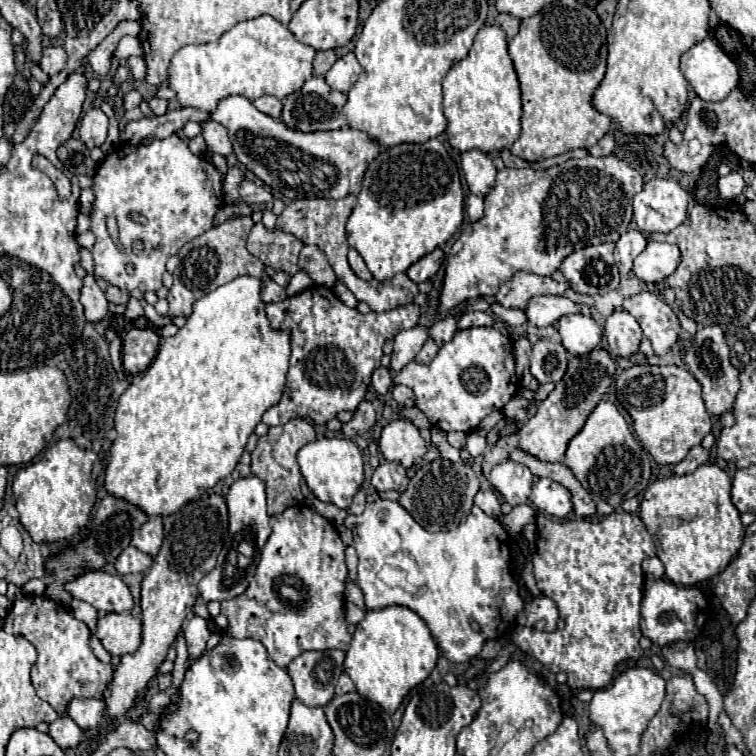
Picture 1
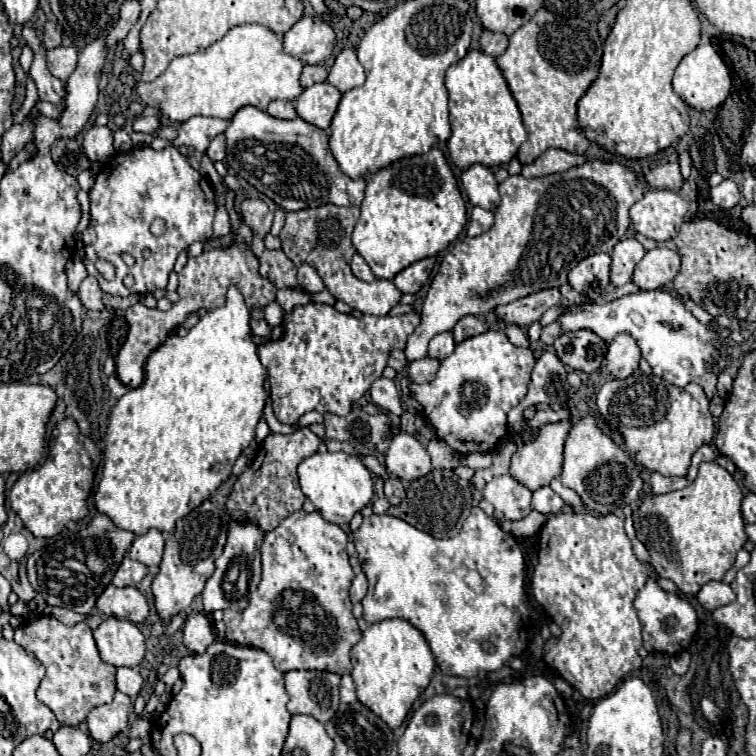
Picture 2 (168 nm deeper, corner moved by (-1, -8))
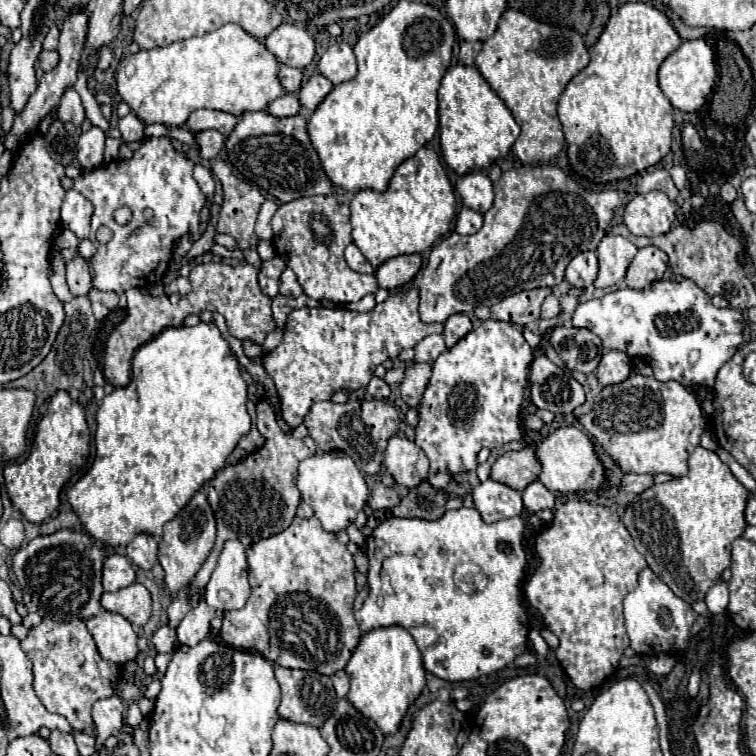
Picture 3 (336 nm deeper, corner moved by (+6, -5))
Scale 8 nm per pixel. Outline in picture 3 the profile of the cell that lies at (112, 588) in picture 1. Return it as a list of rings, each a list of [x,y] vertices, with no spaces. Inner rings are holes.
[[[133,583],[115,593],[103,593],[101,607],[105,611],[123,615],[131,625],[141,627],[151,617],[151,595],[143,585]]]

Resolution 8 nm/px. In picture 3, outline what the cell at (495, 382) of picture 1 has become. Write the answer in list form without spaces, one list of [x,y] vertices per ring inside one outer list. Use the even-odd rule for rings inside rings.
[[[495,319],[483,321],[481,327],[469,331],[461,341],[457,341],[451,349],[437,357],[437,361],[433,363],[433,377],[419,403],[419,425],[415,429],[415,445],[425,451],[433,471],[471,471],[477,467],[477,453],[483,447],[495,449],[509,441],[521,439],[519,413],[525,387],[529,383],[531,361],[533,349],[527,345],[521,331],[511,323]]]

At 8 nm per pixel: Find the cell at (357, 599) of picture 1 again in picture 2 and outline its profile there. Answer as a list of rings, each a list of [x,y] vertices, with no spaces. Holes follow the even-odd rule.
[[[360,572],[360,574],[356,574],[356,578],[354,578],[354,582],[352,582],[352,588],[350,588],[350,598],[352,598],[352,602],[360,602],[362,598],[364,598],[364,594],[366,594],[366,576],[364,576],[364,572]]]

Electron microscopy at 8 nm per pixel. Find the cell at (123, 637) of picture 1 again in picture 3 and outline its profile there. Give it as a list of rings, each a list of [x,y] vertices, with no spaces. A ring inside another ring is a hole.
[[[103,611],[87,619],[85,623],[95,639],[101,657],[105,657],[107,661],[113,661],[115,665],[123,667],[137,657],[137,633],[125,617]]]

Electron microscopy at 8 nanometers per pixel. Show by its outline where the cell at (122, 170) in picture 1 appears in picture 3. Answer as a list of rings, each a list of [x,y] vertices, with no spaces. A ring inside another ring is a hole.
[[[151,137],[143,141],[141,149],[133,153],[131,159],[117,159],[105,167],[97,167],[91,173],[85,173],[75,179],[75,187],[83,197],[87,197],[93,207],[91,235],[97,251],[91,257],[93,285],[99,291],[123,293],[131,287],[149,287],[163,279],[169,263],[169,253],[175,241],[199,229],[199,215],[205,205],[205,195],[193,179],[193,161],[177,153],[167,137]],[[119,205],[127,205],[133,211],[131,223],[119,227],[111,215]],[[151,207],[157,223],[147,225],[143,219],[143,209]],[[101,225],[107,225],[113,231],[113,239],[107,245],[95,241],[95,233]]]

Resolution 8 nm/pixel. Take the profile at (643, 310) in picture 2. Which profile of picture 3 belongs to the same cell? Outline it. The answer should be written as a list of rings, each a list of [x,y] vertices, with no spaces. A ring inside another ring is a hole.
[[[691,279],[677,281],[653,281],[645,289],[617,289],[599,299],[579,303],[573,313],[573,327],[585,327],[593,331],[605,349],[621,349],[631,357],[643,357],[651,367],[657,381],[679,381],[685,387],[713,387],[717,371],[725,361],[733,357],[743,341],[743,315],[737,309],[717,309],[711,297],[701,291]]]

